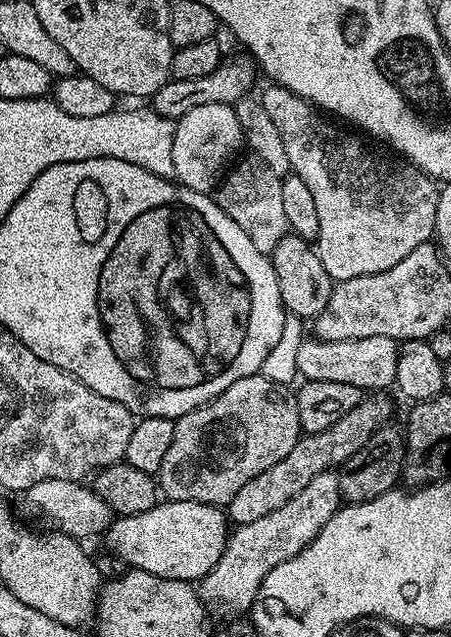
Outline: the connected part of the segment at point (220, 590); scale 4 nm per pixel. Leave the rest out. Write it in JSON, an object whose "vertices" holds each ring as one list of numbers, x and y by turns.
{"vertices":[[321,472,312,478,312,482,308,482,308,486,304,486,304,490,300,490,300,494,288,498,288,502,272,510,272,514,264,514,264,518,256,518,256,522,237,525,229,533,220,562,216,562,213,570,197,585,196,591,202,603,213,611,215,608,218,612,249,613,264,578,268,578,280,562,300,554,300,550,316,538,324,522,328,522,328,518,332,518,343,503,338,472]]}

